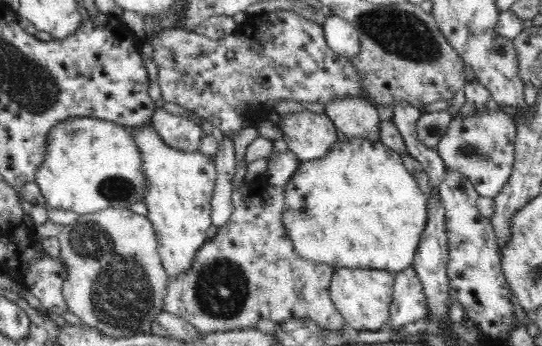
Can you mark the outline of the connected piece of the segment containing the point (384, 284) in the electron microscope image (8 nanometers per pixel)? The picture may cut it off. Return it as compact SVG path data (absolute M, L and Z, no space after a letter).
M338 266L330 280L330 295L335 308L347 324L356 330L380 330L388 322L395 275L376 268Z

